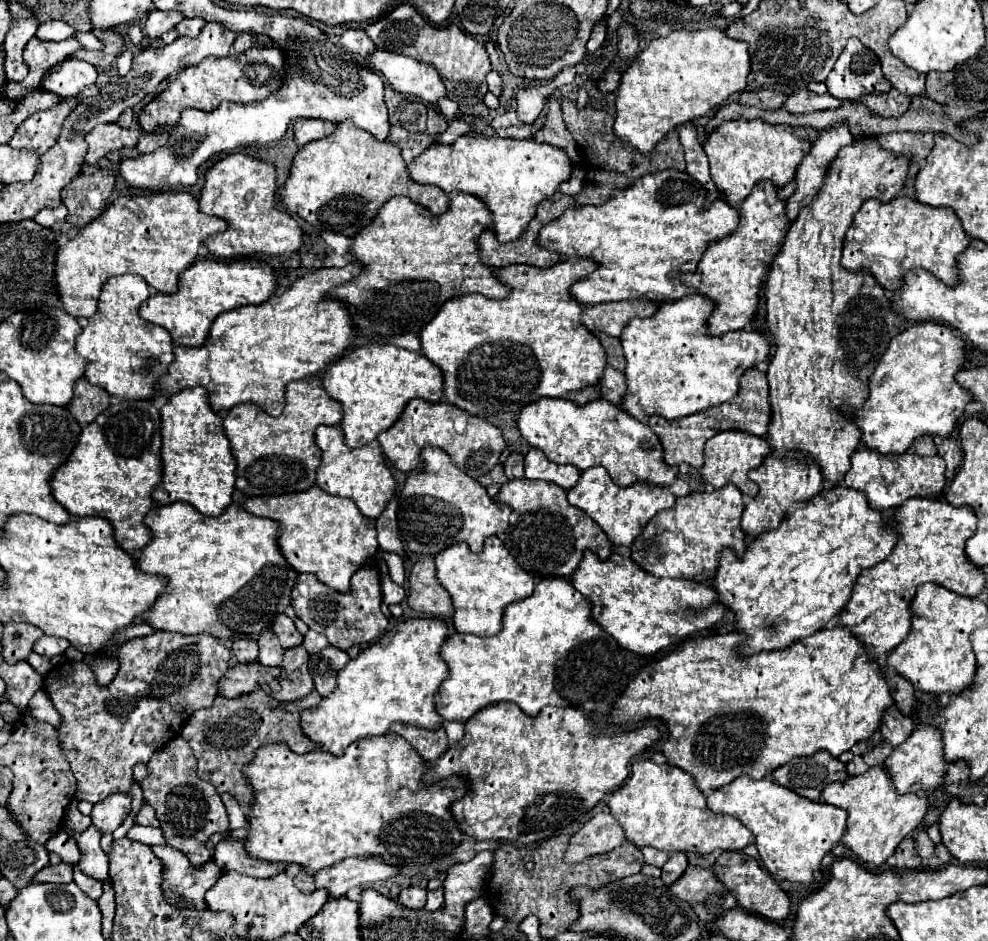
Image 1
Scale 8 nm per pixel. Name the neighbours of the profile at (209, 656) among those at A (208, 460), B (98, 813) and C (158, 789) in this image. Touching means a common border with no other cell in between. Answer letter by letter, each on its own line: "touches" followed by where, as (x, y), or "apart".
A: apart
B: touches (111, 794)
C: touches (162, 746)

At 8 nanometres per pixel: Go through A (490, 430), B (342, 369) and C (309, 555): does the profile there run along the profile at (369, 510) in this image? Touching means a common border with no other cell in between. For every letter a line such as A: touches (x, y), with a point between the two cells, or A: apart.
A: touches (381, 451)
B: touches (351, 446)
C: touches (348, 498)

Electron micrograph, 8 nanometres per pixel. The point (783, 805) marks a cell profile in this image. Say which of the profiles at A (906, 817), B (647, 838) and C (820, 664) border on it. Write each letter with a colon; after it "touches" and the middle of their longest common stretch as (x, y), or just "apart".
A: touches (845, 816)
B: touches (732, 816)
C: touches (736, 778)

